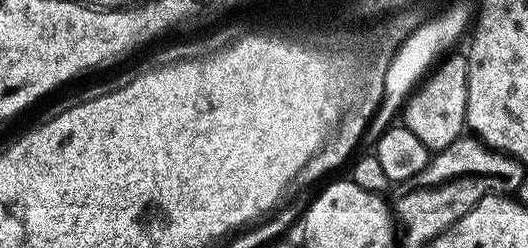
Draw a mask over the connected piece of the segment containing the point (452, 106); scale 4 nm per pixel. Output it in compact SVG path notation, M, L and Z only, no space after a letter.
M460 53L454 55L453 58L447 58L448 57L445 57L443 61L441 61L439 65L437 65L435 69L433 69L431 73L416 86L412 93L408 95L402 107L403 125L408 126L410 132L414 132L414 136L418 136L418 140L422 140L422 144L426 144L429 151L432 152L443 152L450 144L454 144L456 139L465 133L468 120L467 57L465 57L463 53Z

